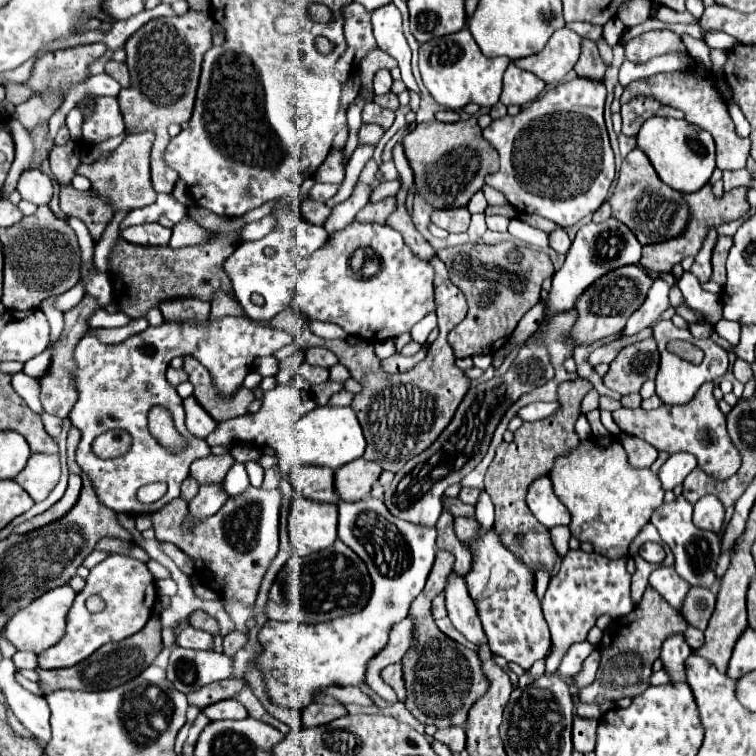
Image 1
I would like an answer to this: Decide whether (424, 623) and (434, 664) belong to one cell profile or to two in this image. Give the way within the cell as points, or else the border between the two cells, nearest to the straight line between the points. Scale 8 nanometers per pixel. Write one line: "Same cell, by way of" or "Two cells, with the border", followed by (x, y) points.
Same cell, by way of (428, 644)

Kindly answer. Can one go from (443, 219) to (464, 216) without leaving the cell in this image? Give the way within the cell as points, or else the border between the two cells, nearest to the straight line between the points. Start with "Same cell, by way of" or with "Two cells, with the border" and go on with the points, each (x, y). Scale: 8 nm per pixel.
Same cell, by way of (453, 219)

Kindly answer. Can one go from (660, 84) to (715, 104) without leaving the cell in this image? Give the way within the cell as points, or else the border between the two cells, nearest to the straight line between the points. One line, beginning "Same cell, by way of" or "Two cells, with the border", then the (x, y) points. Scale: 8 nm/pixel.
Same cell, by way of (697, 105)

